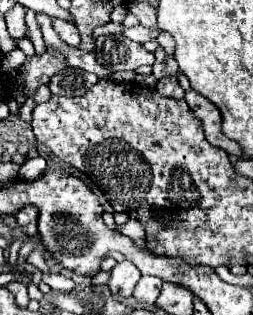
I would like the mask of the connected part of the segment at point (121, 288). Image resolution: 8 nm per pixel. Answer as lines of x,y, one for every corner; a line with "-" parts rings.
121,260
113,268
111,280
109,280
107,286
111,288
113,296
117,296
117,298
131,298
133,288
139,282
139,278
141,278
139,268
133,262
129,262
129,260

